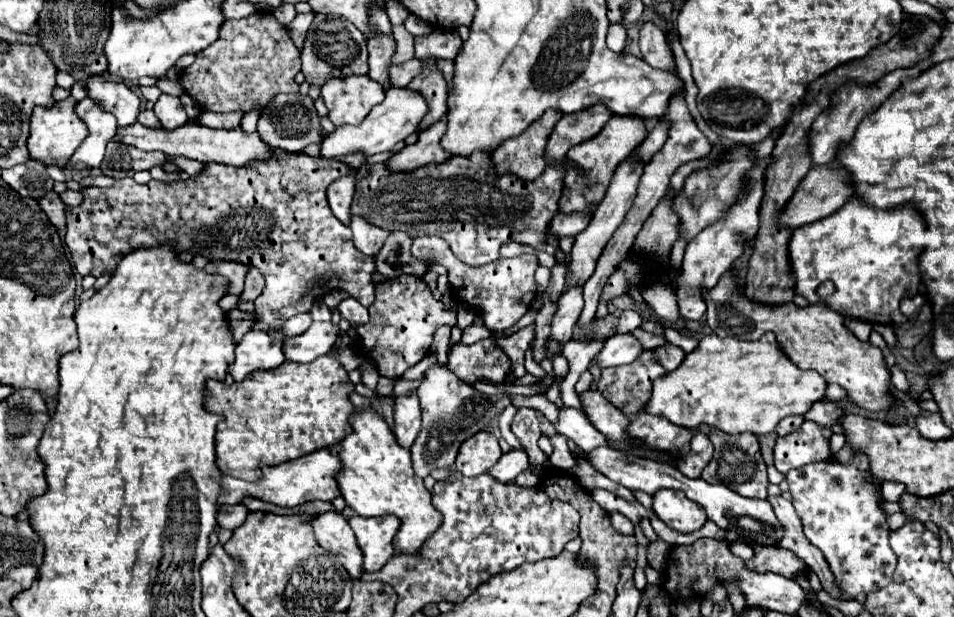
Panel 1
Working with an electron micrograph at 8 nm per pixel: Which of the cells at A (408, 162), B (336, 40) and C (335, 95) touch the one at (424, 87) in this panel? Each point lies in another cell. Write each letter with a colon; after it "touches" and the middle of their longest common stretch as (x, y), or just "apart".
A: touches (432, 125)
B: apart
C: apart

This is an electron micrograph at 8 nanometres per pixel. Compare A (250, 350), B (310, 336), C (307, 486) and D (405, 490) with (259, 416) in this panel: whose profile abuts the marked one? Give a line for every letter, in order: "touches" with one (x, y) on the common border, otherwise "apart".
A: touches (261, 368)
B: touches (308, 361)
C: touches (274, 465)
D: touches (349, 420)

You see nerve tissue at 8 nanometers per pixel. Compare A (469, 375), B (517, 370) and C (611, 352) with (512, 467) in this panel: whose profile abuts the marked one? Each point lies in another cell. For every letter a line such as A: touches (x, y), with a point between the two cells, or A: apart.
A: apart
B: apart
C: apart

